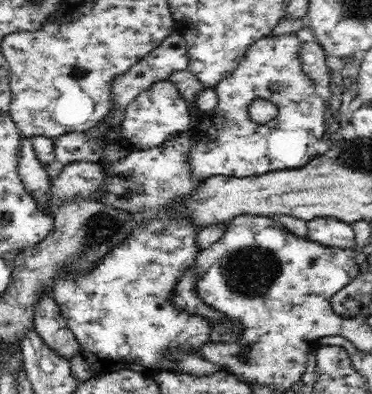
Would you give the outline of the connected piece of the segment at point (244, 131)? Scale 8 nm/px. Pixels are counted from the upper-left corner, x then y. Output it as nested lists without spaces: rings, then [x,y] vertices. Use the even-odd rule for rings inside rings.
[[[296,33],[261,38],[247,50],[241,65],[219,80],[213,89],[219,100],[217,107],[209,113],[200,112],[199,123],[190,132],[194,143],[188,161],[191,175],[197,181],[218,175],[247,178],[267,170],[303,168],[317,154],[315,144],[319,146],[324,138],[327,103],[321,100],[314,82],[303,71],[300,62],[303,44]],[[255,99],[269,100],[277,106],[279,112],[274,123],[263,125],[249,118],[248,107]]]

